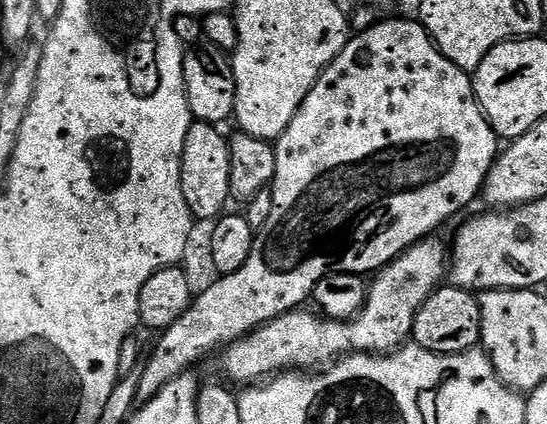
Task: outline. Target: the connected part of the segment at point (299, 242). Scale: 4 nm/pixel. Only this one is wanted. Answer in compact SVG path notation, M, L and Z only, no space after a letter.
M388 18L385 22L381 20L376 20L372 25L366 27L364 30L353 33L348 39L346 48L342 48L342 52L338 52L338 56L333 60L332 63L327 66L324 71L318 76L318 80L314 84L314 88L310 88L310 92L306 96L306 100L302 100L302 104L298 108L298 112L294 112L294 120L290 120L290 128L286 128L286 132L282 132L282 136L277 138L275 143L276 147L276 171L274 172L274 180L270 187L271 194L273 196L273 208L271 209L270 218L266 221L264 227L258 231L254 244L250 248L250 260L246 260L246 264L242 264L242 268L238 268L238 272L230 272L229 274L217 277L215 280L217 282L212 282L204 291L197 293L191 304L188 306L186 312L182 312L182 316L178 316L178 320L174 320L174 324L170 324L170 328L163 331L159 335L160 338L156 342L156 347L152 350L152 355L147 358L146 361L139 367L141 372L141 383L138 384L136 401L137 403L143 404L154 400L154 396L158 396L158 392L162 392L162 388L166 388L166 384L170 384L178 376L189 373L193 369L192 365L195 364L199 358L204 358L207 354L212 354L216 349L219 351L221 348L227 348L236 342L240 338L244 338L247 334L253 334L259 326L266 325L267 322L273 322L278 316L283 314L289 314L292 310L299 310L305 305L304 301L311 299L316 292L316 285L318 280L322 280L326 276L331 274L359 274L361 276L372 276L377 272L384 269L385 266L389 266L395 258L400 257L404 251L410 249L410 247L415 246L417 242L424 241L425 238L435 235L437 233L436 229L439 228L443 222L448 222L452 217L455 216L459 210L464 210L468 205L471 204L475 198L479 199L481 197L484 188L484 179L487 178L488 173L492 170L492 165L496 162L498 157L498 139L496 134L490 128L490 124L486 120L486 116L480 111L480 105L476 99L476 93L472 87L472 78L470 77L469 71L458 68L450 60L446 60L446 56L439 48L437 48L436 43L433 42L432 38L428 35L427 28L421 24L419 21L413 20L411 22L408 18Z

